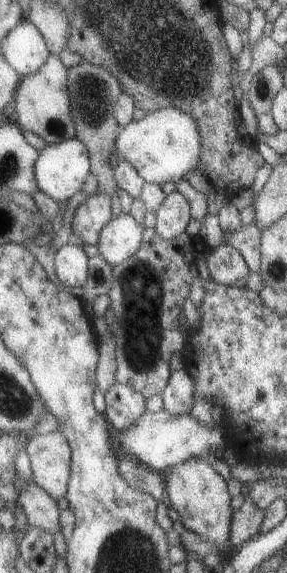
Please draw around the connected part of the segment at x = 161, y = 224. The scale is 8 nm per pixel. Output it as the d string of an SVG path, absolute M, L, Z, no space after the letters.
M174 191L166 197L158 208L155 228L160 237L173 240L186 231L192 218L190 202L184 195Z

